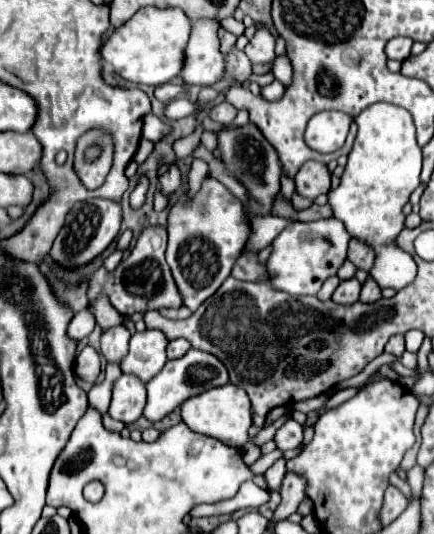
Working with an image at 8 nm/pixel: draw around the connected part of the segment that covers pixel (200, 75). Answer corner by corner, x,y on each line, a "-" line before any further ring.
199,18
193,22
187,46
187,64
181,72
187,84
213,86
225,76
225,56
219,46
219,20

